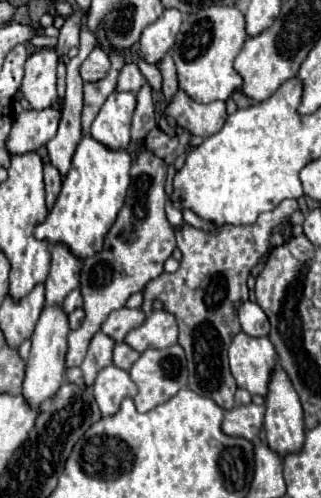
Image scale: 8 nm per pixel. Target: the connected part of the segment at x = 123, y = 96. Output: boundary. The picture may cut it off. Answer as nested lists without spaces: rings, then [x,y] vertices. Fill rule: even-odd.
[[[113,92],[91,126],[91,138],[109,150],[127,148],[131,136],[131,116],[135,110],[135,96],[131,92]]]

